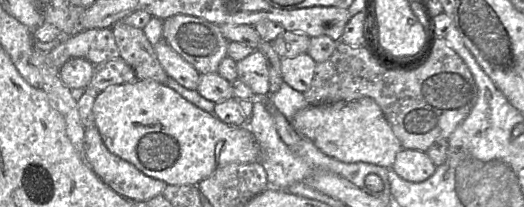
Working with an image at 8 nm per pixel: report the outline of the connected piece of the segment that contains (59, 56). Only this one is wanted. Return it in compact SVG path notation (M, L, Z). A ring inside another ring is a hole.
M94 28L64 37L48 53L48 64L59 73L62 66L73 58L83 58L93 65L99 65L119 57L120 53L111 28Z

